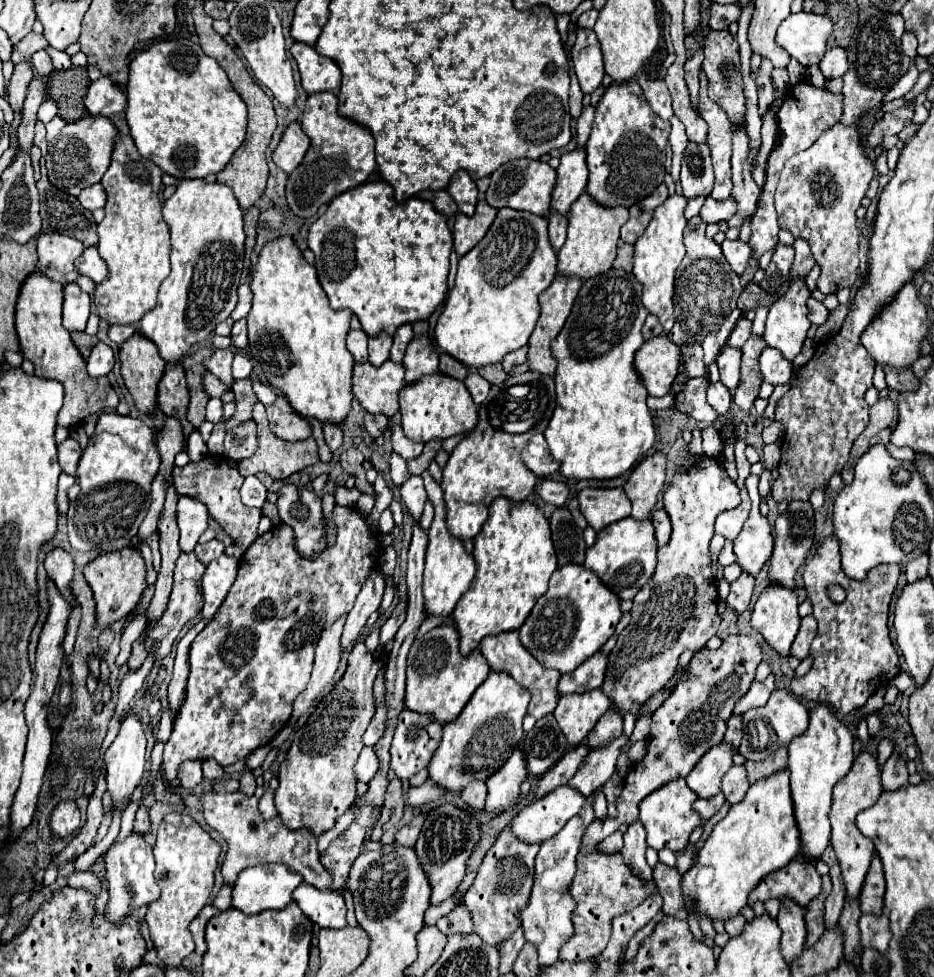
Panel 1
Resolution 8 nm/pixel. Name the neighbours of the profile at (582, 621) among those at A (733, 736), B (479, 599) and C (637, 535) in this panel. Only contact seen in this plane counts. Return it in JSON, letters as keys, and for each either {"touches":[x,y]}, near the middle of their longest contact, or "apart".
{"A":"apart","B":{"touches":[539,598]},"C":{"touches":[602,581]}}

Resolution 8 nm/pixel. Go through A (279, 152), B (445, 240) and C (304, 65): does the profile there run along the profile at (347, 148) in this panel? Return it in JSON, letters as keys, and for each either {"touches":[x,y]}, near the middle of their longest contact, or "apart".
{"A":{"touches":[306,149]},"B":{"touches":[347,190]},"C":{"touches":[323,91]}}

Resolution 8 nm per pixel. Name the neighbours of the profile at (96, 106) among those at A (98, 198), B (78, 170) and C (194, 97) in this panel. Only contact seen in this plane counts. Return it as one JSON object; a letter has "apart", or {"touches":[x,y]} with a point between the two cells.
{"A":"apart","B":{"touches":[98,116]},"C":{"touches":[126,101]}}

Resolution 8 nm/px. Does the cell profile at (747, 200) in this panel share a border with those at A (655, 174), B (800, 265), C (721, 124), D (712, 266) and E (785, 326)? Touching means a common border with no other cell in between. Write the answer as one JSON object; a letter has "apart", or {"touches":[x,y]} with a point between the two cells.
{"A":"apart","B":"apart","C":{"touches":[731,160]},"D":"apart","E":"apart"}

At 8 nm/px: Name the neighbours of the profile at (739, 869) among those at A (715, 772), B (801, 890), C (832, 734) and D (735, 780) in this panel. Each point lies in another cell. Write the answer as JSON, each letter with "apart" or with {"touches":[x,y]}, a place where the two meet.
{"A":"apart","B":{"touches":[769,875]},"C":{"touches":[793,810]},"D":{"touches":[744,796]}}

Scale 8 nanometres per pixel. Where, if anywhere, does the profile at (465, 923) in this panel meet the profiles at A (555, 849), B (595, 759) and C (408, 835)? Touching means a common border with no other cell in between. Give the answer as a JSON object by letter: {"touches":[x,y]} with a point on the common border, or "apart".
{"A":"apart","B":"apart","C":"apart"}

